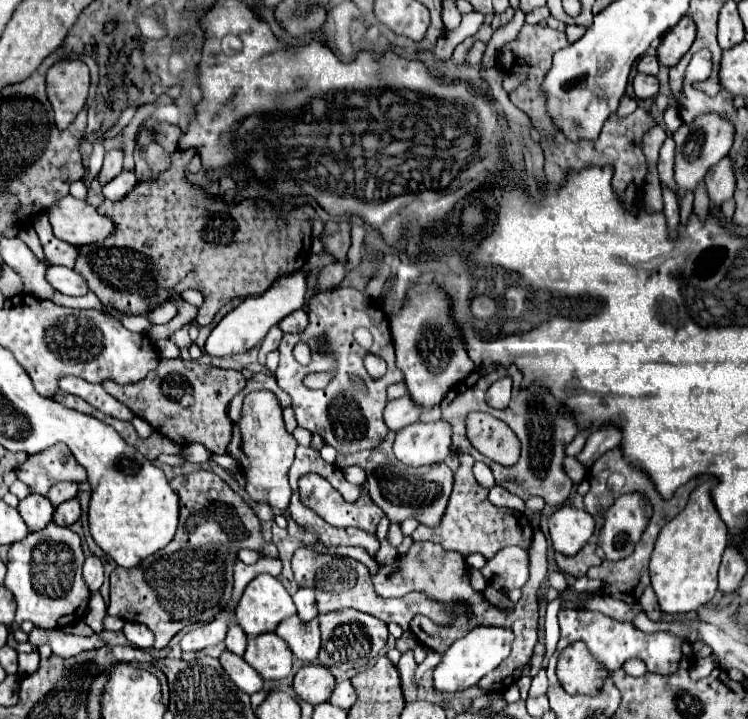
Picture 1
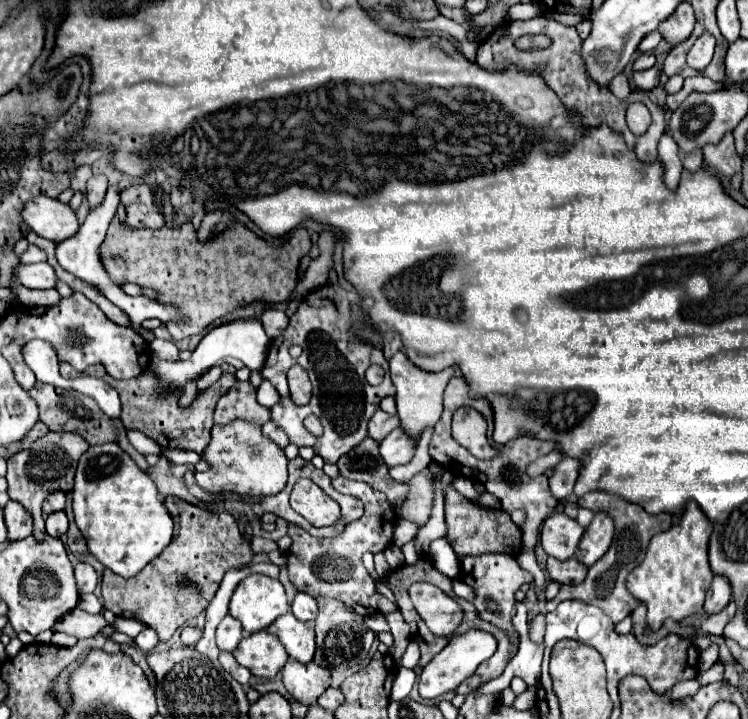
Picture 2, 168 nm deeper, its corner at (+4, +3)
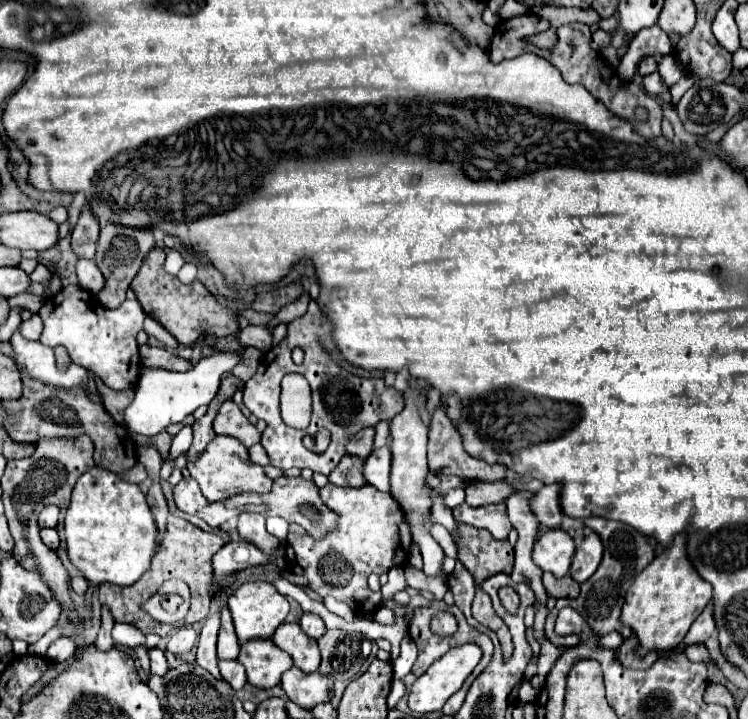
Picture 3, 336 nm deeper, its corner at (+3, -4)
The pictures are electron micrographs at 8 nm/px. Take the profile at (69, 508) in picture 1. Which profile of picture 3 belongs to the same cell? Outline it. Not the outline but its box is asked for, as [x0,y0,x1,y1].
[41,529,59,549]

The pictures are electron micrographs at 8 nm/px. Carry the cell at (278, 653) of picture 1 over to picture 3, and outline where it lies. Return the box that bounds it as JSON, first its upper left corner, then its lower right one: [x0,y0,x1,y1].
[237,639,293,689]

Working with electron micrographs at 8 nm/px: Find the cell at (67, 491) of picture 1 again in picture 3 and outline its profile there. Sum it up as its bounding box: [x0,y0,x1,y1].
[39,505,59,527]

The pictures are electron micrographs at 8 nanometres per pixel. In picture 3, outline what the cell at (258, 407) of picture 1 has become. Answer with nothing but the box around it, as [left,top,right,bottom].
[187,435,273,501]

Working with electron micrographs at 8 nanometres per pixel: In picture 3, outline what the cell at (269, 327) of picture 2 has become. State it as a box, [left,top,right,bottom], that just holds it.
[239,325,273,351]

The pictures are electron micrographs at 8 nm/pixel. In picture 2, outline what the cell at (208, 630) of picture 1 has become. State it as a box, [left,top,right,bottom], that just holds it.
[182,626,202,646]

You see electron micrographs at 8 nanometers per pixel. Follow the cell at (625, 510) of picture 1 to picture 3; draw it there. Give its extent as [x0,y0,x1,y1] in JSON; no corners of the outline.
[571,531,603,583]

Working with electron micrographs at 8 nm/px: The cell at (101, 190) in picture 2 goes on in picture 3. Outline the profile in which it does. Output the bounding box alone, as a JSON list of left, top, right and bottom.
[71,203,99,259]

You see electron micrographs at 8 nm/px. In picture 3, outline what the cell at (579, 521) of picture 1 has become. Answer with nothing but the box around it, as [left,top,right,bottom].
[533,529,575,575]

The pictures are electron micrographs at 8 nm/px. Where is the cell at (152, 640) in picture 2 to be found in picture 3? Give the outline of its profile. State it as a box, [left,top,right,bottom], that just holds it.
[149,647,169,675]

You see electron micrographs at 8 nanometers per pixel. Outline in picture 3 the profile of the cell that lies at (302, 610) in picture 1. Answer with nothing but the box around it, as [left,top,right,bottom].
[299,613,325,639]

